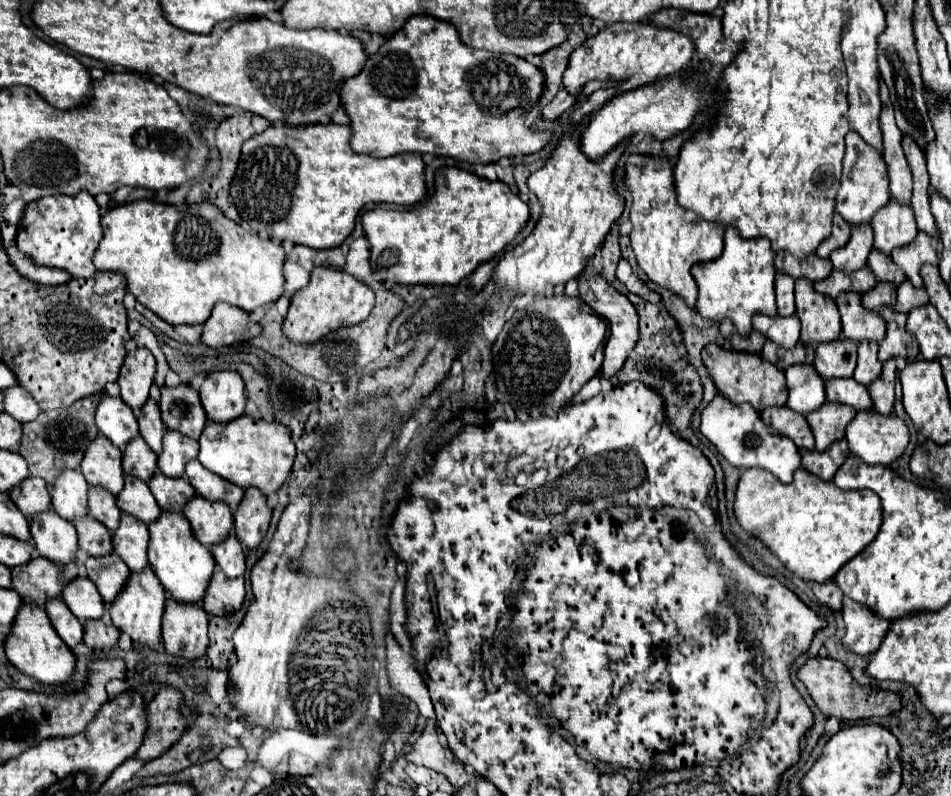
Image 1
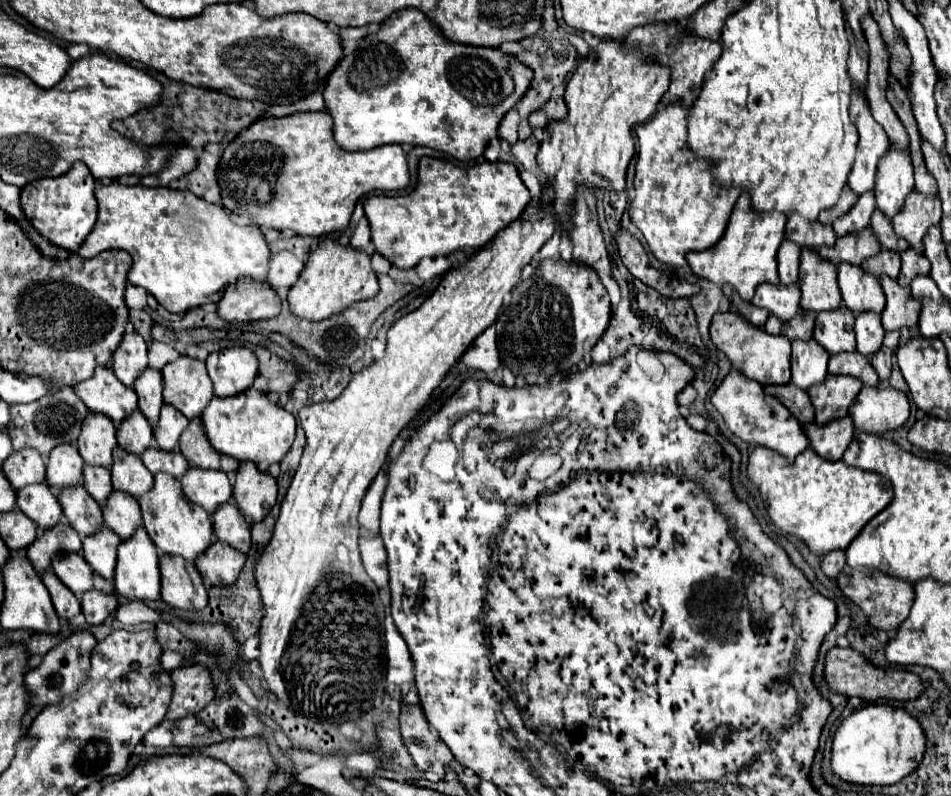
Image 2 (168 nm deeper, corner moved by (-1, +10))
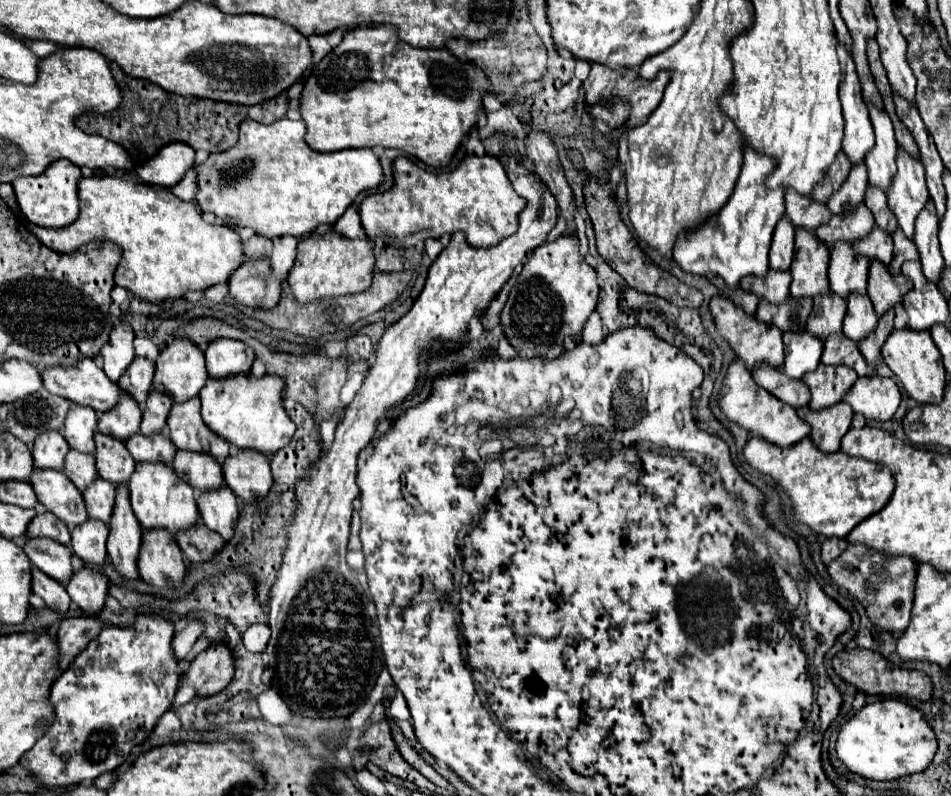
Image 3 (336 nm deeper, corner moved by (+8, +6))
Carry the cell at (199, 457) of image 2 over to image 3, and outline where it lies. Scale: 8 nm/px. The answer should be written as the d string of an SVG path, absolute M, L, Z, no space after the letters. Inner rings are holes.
M200 398L172 406L168 414L168 434L176 448L208 452L220 464L224 464L224 458L230 452L230 444L224 444L220 436L212 436L204 420L200 420Z

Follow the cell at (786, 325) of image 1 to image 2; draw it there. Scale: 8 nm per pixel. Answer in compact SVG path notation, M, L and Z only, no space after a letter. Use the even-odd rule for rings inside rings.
M761 284L757 286L757 292L751 300L753 306L769 310L773 316L777 316L781 322L789 322L795 318L801 302L799 286L773 286L773 284Z

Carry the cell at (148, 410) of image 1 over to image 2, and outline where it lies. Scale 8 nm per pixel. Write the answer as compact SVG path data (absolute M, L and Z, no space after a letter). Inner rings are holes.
M147 368L147 372L141 372L141 376L135 382L133 390L139 396L139 410L141 410L141 414L151 422L151 426L157 426L159 410L163 406L161 372Z

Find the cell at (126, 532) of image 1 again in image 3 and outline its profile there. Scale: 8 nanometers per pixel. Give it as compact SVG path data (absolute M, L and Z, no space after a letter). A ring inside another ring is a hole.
M96 478L84 492L84 504L88 508L88 516L102 520L102 522L110 522L112 516L112 508L114 508L114 496L116 496L116 486L108 484L108 480L100 480Z

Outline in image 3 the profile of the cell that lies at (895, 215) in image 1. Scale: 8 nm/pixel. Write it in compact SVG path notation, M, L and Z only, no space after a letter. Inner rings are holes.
M868 108L870 120L876 134L876 144L868 150L866 166L868 166L868 182L882 190L890 188L892 176L896 174L896 138L892 130L892 120L880 108Z

